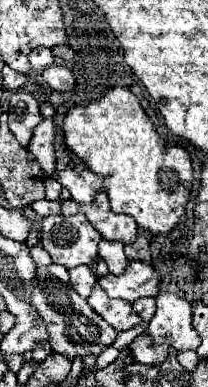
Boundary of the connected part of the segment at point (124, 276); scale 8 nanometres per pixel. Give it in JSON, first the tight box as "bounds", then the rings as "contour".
{"bounds":[99,261,159,301],"contour":[[[131,261],[121,275],[103,275],[99,277],[99,287],[109,297],[119,297],[135,301],[139,297],[155,297],[159,293],[159,275],[149,263]]]}

